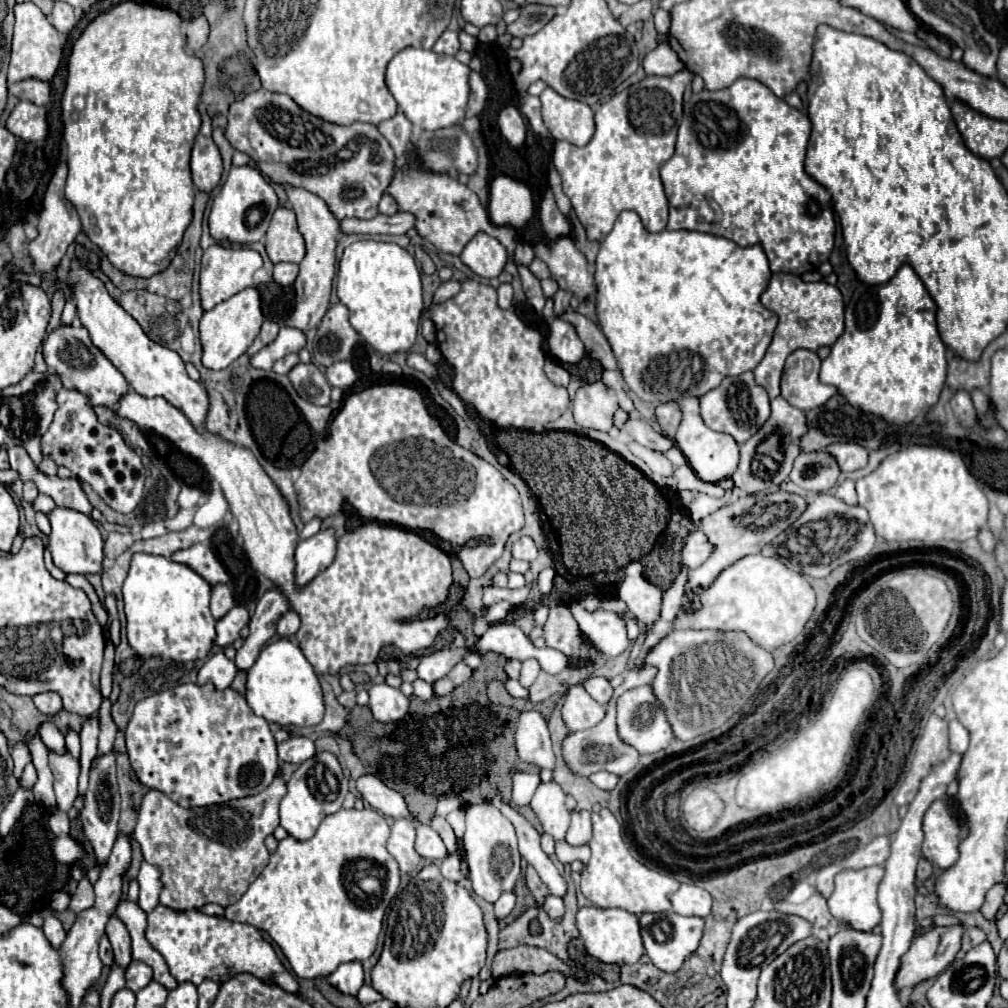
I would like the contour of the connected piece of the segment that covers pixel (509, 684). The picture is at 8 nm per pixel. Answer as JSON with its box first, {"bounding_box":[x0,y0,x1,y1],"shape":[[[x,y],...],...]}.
{"bounding_box":[505,679,529,699],"shape":[[[507,679],[507,681],[505,681],[505,689],[507,689],[513,697],[523,697],[523,699],[529,697],[529,691],[527,691],[525,687],[521,687],[519,681],[515,681],[515,679]]]}

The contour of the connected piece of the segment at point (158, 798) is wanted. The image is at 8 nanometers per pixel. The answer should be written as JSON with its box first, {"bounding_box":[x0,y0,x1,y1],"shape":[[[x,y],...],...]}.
{"bounding_box":[135,771,287,909],"shape":[[[281,771],[275,775],[273,783],[257,795],[199,809],[183,809],[163,793],[153,789],[147,791],[139,811],[135,839],[141,845],[143,857],[149,863],[161,867],[161,881],[163,881],[159,897],[161,905],[173,909],[197,909],[203,907],[205,903],[217,903],[221,907],[229,907],[231,903],[239,901],[247,891],[247,887],[253,883],[253,879],[257,879],[257,875],[265,869],[265,863],[269,863],[265,837],[279,827],[279,801],[283,799],[285,791],[287,785]]]}

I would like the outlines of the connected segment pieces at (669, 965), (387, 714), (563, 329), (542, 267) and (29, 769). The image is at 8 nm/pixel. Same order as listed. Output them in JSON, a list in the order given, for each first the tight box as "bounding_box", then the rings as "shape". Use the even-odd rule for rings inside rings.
[{"bounding_box":[639,913,703,973],"shape":[[[645,913],[639,919],[641,923],[641,937],[643,937],[643,945],[647,955],[651,957],[653,965],[665,973],[677,973],[685,959],[689,959],[689,955],[693,955],[701,943],[701,935],[703,935],[703,919],[701,917],[683,917],[677,913]]]},{"bounding_box":[369,683,409,723],"shape":[[[377,683],[369,687],[369,709],[379,723],[393,723],[407,715],[409,699],[399,689]]]},{"bounding_box":[547,319,585,363],"shape":[[[555,319],[549,327],[549,337],[547,337],[549,351],[561,361],[561,363],[577,363],[585,355],[585,347],[581,339],[577,337],[575,329],[571,323]]]},{"bounding_box":[529,259,551,279],"shape":[[[533,259],[531,265],[529,265],[529,269],[531,269],[531,273],[533,273],[537,279],[547,279],[547,277],[551,277],[547,265],[545,265],[541,259]]]},{"bounding_box":[21,763,37,789],"shape":[[[27,763],[27,767],[23,769],[23,775],[21,775],[21,787],[23,789],[31,789],[37,781],[37,771],[33,767],[33,763]]]}]

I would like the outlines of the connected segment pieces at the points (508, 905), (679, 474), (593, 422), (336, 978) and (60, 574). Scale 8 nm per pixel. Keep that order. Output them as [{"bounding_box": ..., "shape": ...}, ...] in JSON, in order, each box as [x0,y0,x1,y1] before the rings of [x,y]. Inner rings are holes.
[{"bounding_box":[495,891,517,919],"shape":[[[507,891],[503,893],[497,901],[495,901],[495,915],[501,919],[501,917],[507,917],[511,913],[511,909],[515,907],[515,901],[517,901],[517,895],[513,891]]]},{"bounding_box":[673,465,725,497],"shape":[[[681,465],[673,471],[673,479],[677,481],[677,487],[679,489],[693,489],[693,491],[699,491],[699,493],[707,493],[707,495],[713,495],[713,497],[723,497],[725,491],[717,485],[717,483],[705,483],[701,481],[693,469],[689,465]]]},{"bounding_box":[571,381,617,431],"shape":[[[597,381],[579,387],[571,409],[579,427],[609,431],[613,425],[613,413],[617,409],[617,399],[613,391]]]},{"bounding_box":[327,961,363,995],"shape":[[[351,961],[351,963],[341,963],[329,977],[327,981],[337,987],[341,993],[345,995],[357,995],[357,991],[363,985],[363,967],[359,961]]]},{"bounding_box":[44,547,66,580],"shape":[[[47,547],[44,551],[44,562],[47,570],[54,578],[59,580],[65,580],[66,574],[54,565],[52,561],[51,552]]]}]

